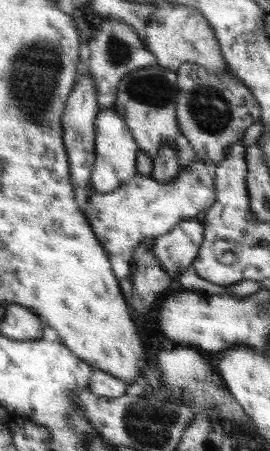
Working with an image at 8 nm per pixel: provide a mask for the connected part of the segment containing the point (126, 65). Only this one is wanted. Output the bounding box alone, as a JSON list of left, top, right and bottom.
[88,19,157,109]

